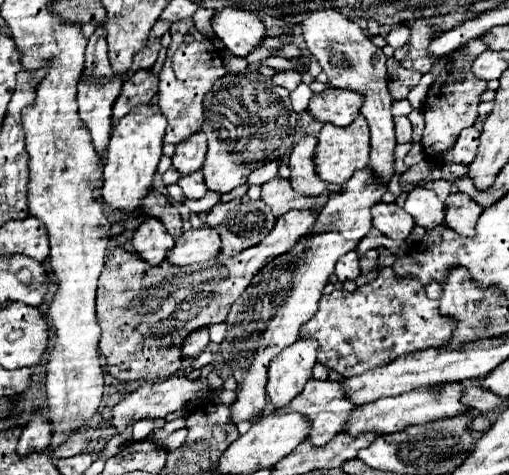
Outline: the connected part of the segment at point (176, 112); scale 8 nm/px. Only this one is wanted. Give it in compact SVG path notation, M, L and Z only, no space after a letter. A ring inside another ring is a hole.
M193 17L171 23L171 37L173 41L167 49L167 59L159 73L159 109L167 117L165 143L179 143L201 129L203 97L213 87L213 83L227 73L227 69L215 45L195 29ZM185 35L191 35L191 41L185 41Z

